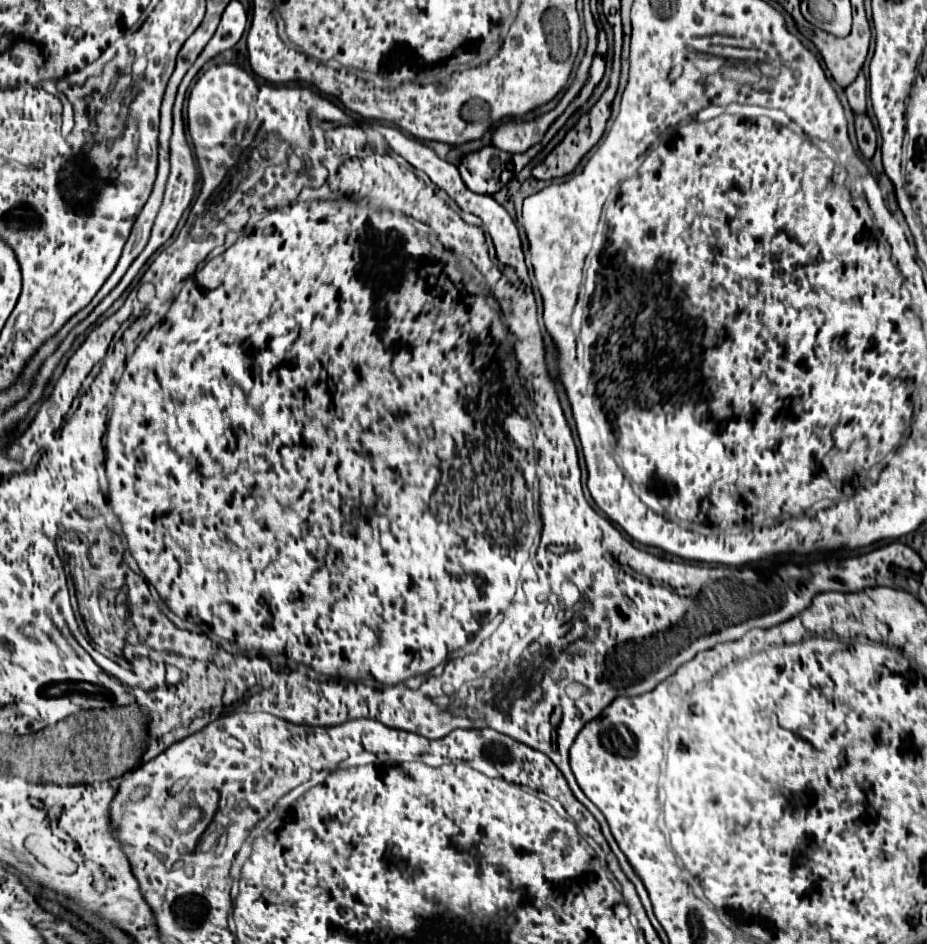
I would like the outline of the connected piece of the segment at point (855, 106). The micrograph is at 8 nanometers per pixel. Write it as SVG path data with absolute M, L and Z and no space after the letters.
M864 73L858 75L858 79L846 87L846 97L854 113L864 113L866 111L866 79Z

